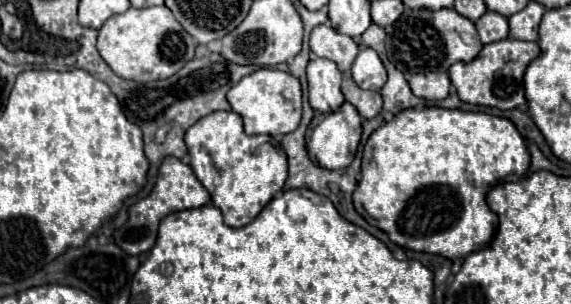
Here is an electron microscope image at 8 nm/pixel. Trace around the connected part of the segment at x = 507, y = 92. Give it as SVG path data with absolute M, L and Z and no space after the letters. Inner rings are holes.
M506 38L500 42L486 44L480 54L468 62L456 62L450 66L448 76L460 96L462 102L476 104L476 106L490 106L490 108L500 108L500 110L512 110L520 108L526 104L524 98L524 72L528 64L540 54L540 48L536 42L522 42L514 38Z

